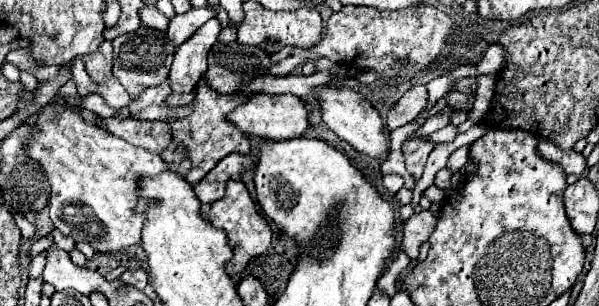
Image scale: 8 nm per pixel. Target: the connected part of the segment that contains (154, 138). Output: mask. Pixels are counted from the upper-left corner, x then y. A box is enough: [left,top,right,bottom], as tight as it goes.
[102,117,174,155]

